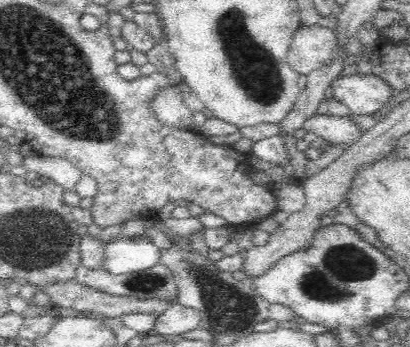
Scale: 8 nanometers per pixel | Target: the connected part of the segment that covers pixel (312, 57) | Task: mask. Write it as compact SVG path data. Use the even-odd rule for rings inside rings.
M318 24L315 26L300 25L291 39L286 59L299 74L308 75L332 55L330 52L335 45L336 40L333 38L333 33L329 27Z

